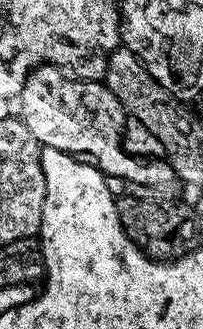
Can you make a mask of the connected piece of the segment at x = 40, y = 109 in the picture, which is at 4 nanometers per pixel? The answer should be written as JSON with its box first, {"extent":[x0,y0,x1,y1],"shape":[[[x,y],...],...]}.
{"extent":[18,65,176,189],"shape":[[[39,65],[32,69],[30,75],[23,84],[23,89],[18,98],[20,104],[20,118],[30,129],[37,142],[42,147],[50,146],[64,153],[89,153],[97,158],[97,168],[104,175],[120,177],[133,183],[133,186],[150,186],[155,189],[161,189],[162,186],[175,182],[176,176],[173,167],[162,157],[158,159],[144,159],[128,153],[122,147],[122,135],[128,124],[128,116],[112,91],[100,81],[84,81],[80,78],[74,78],[67,75],[56,65]]]}

